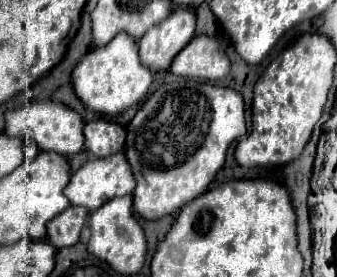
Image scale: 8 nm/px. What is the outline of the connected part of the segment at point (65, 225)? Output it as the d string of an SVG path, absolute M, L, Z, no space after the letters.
M67 207L47 225L47 239L57 249L75 245L79 241L79 233L87 217L89 217L89 211L85 207Z

